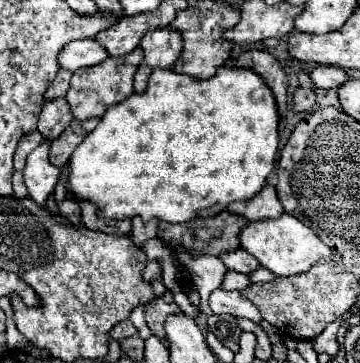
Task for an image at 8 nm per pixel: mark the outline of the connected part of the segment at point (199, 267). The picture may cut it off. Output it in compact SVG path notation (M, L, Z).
M178 250L176 252L178 256L178 262L182 266L186 266L186 270L192 274L192 282L202 298L200 302L200 312L210 316L210 308L208 308L208 296L220 288L228 268L222 264L220 258L214 258L214 256L198 256L198 258L192 258L188 256L188 252L184 250Z

